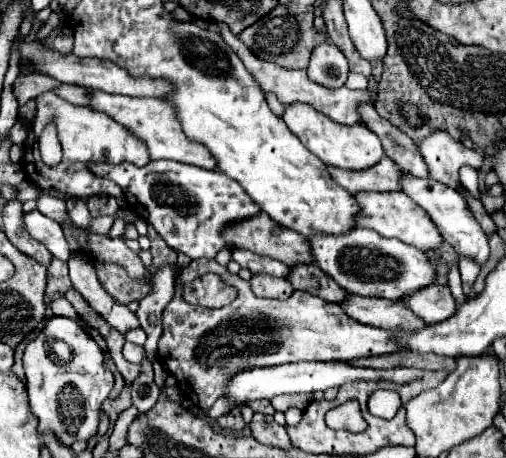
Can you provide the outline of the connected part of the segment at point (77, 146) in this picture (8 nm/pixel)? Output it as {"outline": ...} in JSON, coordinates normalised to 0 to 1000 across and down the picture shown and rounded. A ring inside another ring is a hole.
{"outline":[[[91,201],[91,205],[79,205],[71,214],[71,231],[75,231],[75,245],[71,245],[71,258],[67,258],[67,271],[55,288],[55,301],[47,306],[47,349],[40,354],[47,376],[51,376],[51,389],[83,410],[83,415],[115,415],[119,424],[138,424],[146,432],[162,432],[162,428],[186,428],[186,424],[209,424],[209,428],[233,428],[241,415],[233,410],[233,402],[217,397],[217,393],[206,393],[190,380],[182,380],[170,358],[178,354],[217,354],[217,358],[237,358],[245,349],[253,354],[265,354],[273,362],[285,362],[296,354],[296,341],[289,332],[289,319],[269,301],[261,297],[257,288],[249,288],[249,279],[241,279],[237,271],[229,271],[225,262],[217,262],[209,249],[202,245],[186,245],[178,240],[174,231],[146,231],[146,227],[134,227],[130,218],[115,214],[107,201]],[[95,271],[107,271],[111,275],[111,288],[115,288],[115,306],[123,314],[123,328],[126,328],[126,341],[123,341],[123,354],[107,367],[99,362],[87,362],[87,354],[79,349],[79,336],[75,345],[67,345],[67,336],[75,332],[75,301],[79,301],[79,288],[95,275]]]}

